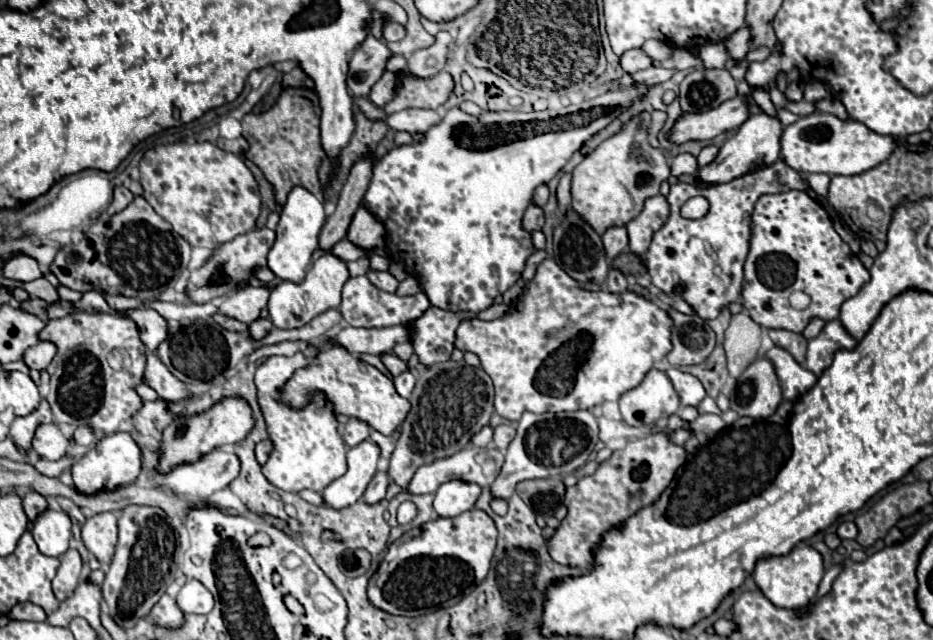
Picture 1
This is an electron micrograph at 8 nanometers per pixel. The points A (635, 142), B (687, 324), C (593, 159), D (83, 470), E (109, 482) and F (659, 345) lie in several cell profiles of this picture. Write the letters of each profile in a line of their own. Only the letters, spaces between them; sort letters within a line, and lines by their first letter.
A C
B
D E
F

